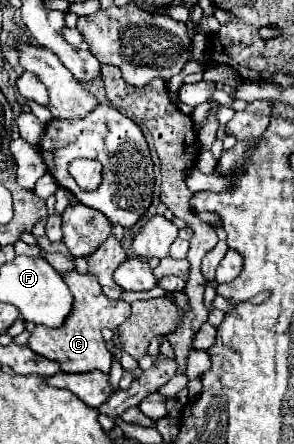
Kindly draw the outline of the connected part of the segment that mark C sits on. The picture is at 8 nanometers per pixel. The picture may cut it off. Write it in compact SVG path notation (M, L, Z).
M76 270L68 272L64 276L64 280L68 282L68 288L74 296L74 308L68 316L68 320L64 322L62 328L44 328L44 326L36 326L28 346L38 352L40 356L46 356L48 360L54 360L60 364L62 372L92 372L92 370L100 370L104 374L110 372L110 364L112 364L112 354L106 348L106 340L102 338L102 330L110 328L112 332L118 332L118 326L124 324L124 320L128 320L130 316L130 304L124 300L110 300L102 294L102 288L98 284L96 278L92 278L92 274L78 274Z

